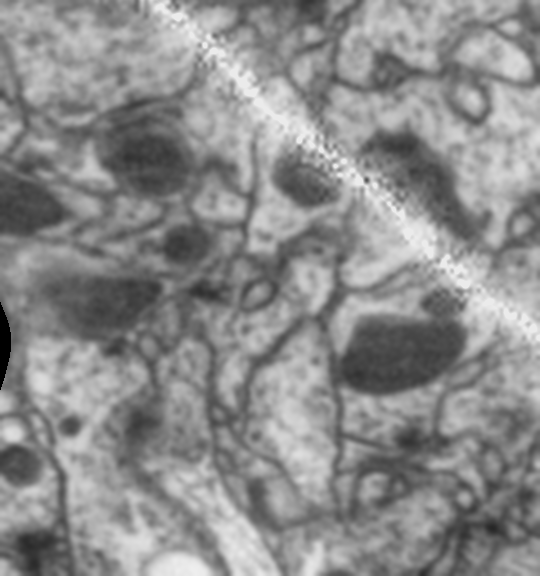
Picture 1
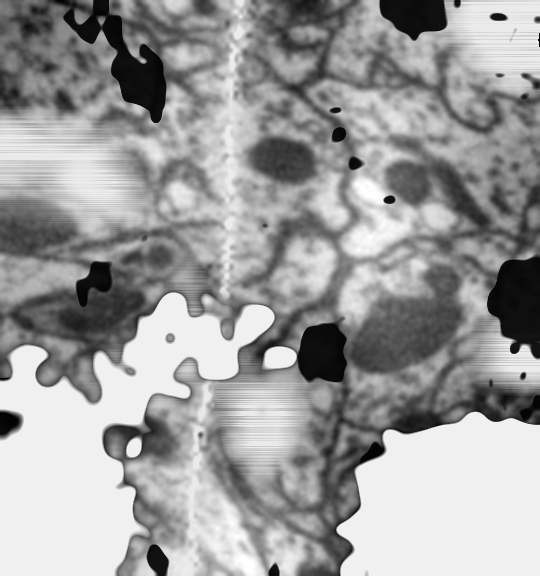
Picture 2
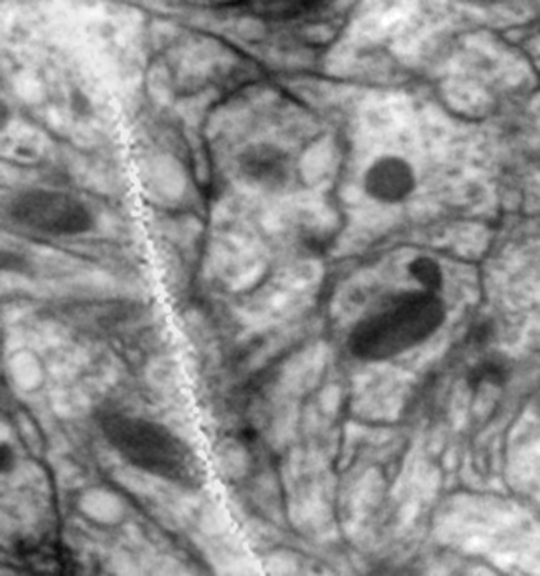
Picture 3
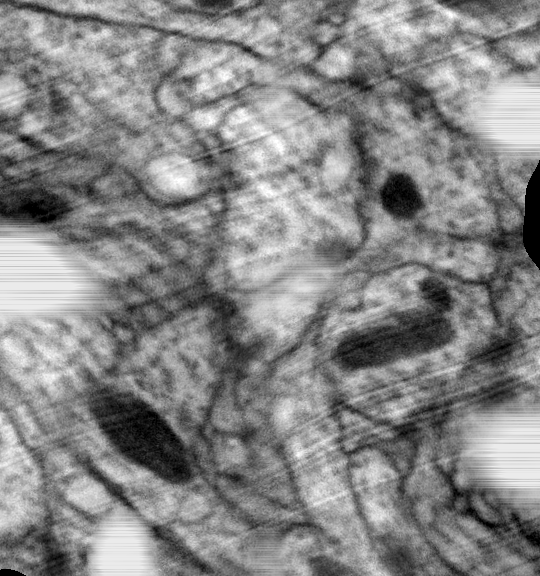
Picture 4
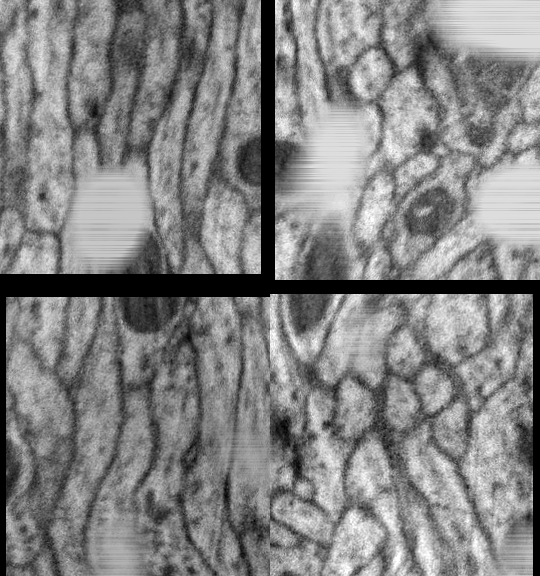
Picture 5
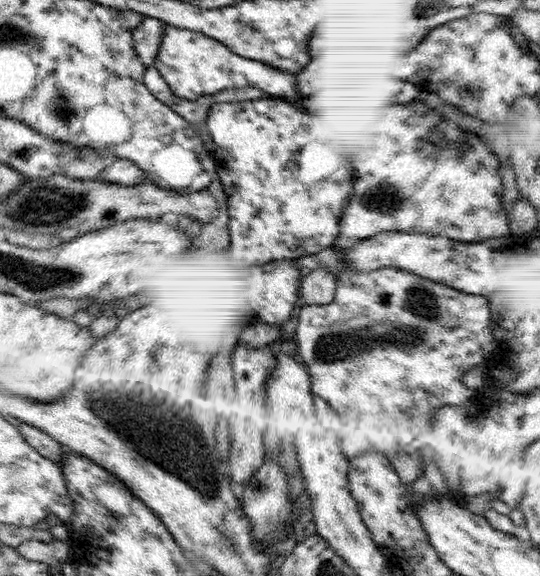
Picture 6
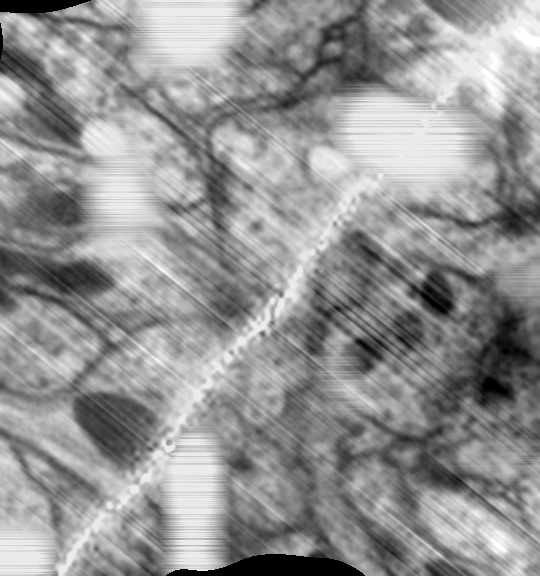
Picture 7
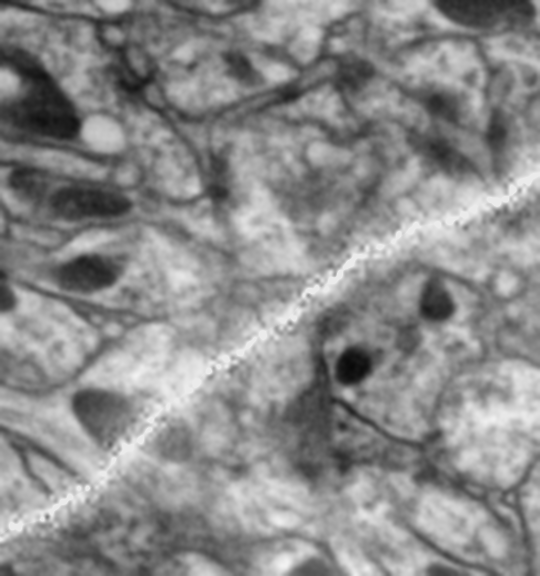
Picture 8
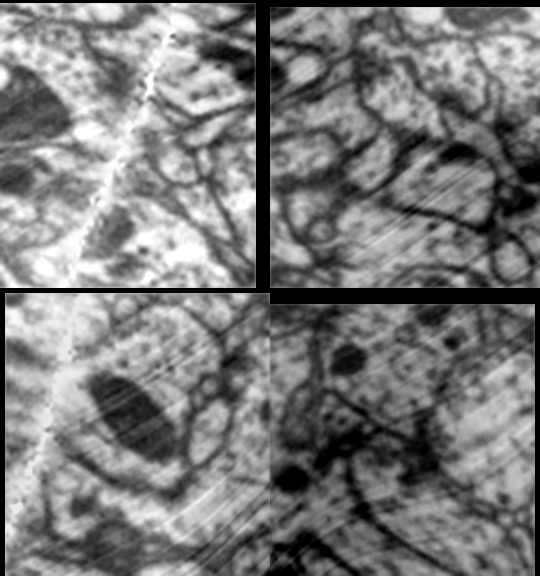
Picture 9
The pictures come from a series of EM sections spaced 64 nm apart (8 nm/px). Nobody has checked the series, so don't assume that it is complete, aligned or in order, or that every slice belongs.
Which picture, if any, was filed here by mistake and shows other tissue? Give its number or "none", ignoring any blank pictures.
5

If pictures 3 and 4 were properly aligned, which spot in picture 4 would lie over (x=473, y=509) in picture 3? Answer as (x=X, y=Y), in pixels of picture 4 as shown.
(x=482, y=538)

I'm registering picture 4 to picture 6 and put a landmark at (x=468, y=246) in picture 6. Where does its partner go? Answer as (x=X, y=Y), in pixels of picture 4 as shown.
(x=464, y=240)

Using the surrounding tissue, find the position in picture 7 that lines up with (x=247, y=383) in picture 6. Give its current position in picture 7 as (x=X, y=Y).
(x=267, y=391)

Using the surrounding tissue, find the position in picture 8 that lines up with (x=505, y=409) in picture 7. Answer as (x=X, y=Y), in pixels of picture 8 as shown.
(x=505, y=413)

